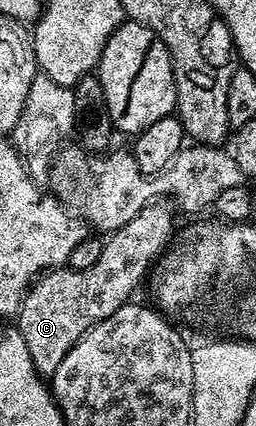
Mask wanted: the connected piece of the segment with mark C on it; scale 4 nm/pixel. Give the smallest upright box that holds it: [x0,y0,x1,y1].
[16,200,175,378]

